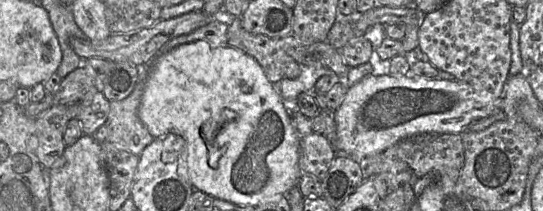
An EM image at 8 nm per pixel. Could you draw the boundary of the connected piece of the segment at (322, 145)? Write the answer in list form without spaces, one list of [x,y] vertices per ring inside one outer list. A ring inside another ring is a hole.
[[[312,132],[300,138],[300,169],[319,179],[325,177],[336,156],[334,147],[324,135]]]

